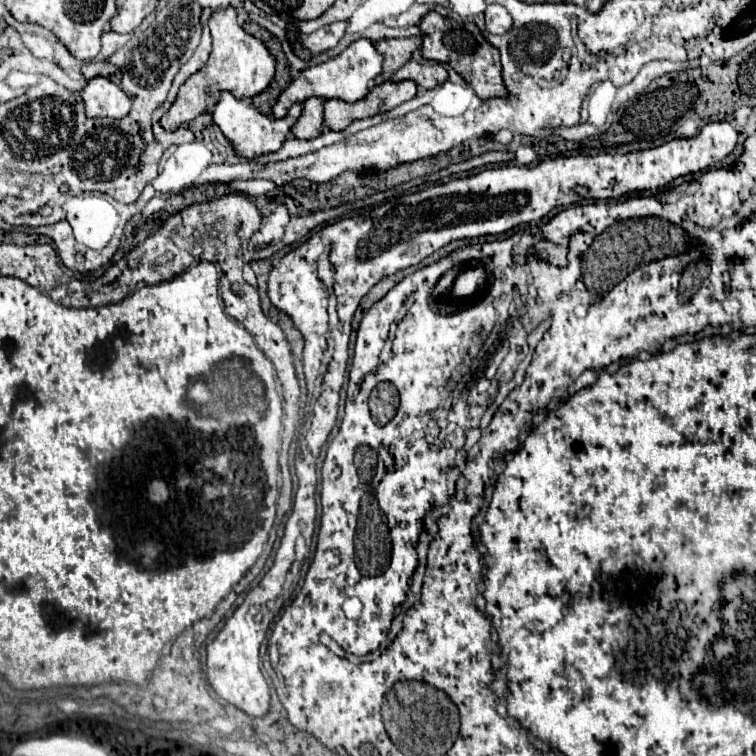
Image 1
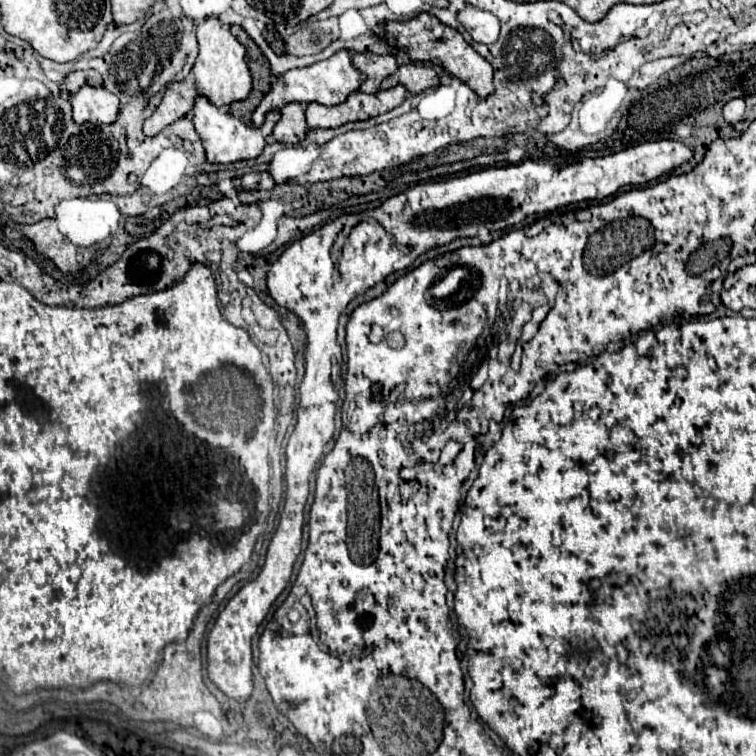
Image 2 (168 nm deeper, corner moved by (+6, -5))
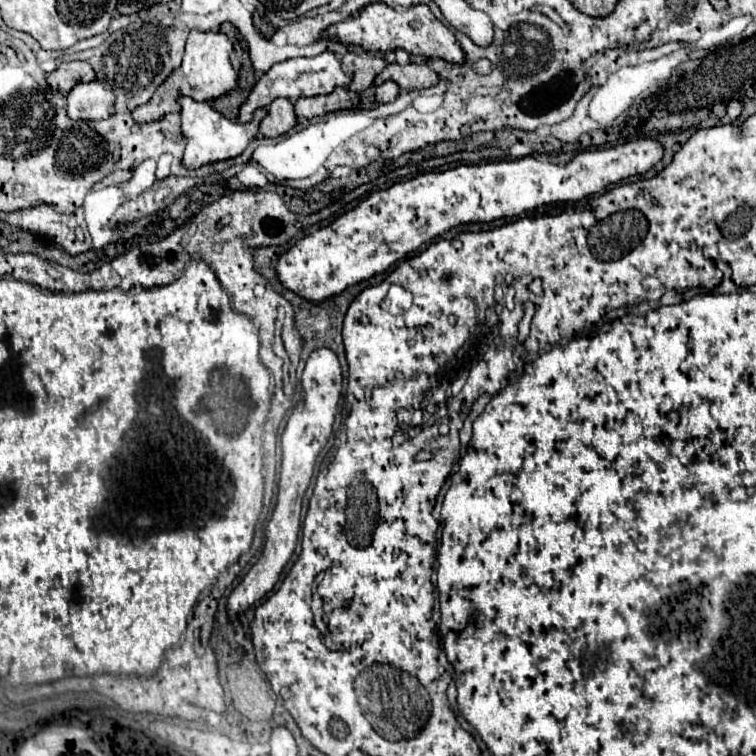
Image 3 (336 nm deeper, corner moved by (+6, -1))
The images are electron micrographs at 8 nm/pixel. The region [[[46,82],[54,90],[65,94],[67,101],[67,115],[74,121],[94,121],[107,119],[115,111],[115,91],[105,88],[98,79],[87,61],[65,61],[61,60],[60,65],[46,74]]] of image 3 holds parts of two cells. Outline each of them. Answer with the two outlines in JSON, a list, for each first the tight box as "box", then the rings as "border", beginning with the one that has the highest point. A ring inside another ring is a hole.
[{"box":[46,60,95,94],"border":[[[61,60],[60,65],[46,74],[46,82],[54,90],[68,94],[76,84],[87,83],[95,80],[95,73],[87,61],[65,61]]]},{"box":[65,79,115,121],"border":[[[98,79],[76,84],[65,96],[67,115],[74,121],[107,119],[115,111],[115,91],[103,87]]]}]

